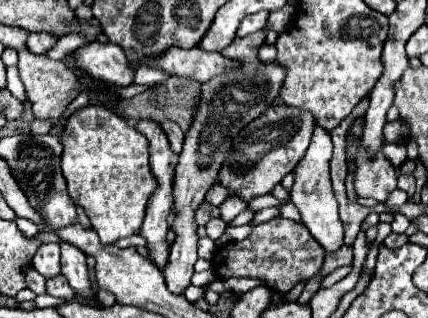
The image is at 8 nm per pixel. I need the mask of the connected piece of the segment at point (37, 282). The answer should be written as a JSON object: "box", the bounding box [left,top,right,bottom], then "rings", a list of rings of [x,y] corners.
{"box":[21,267,45,295],"rings":[[[23,267],[21,271],[23,271],[23,275],[25,275],[27,287],[29,287],[35,295],[45,293],[45,277],[43,277],[41,273],[37,273],[33,267]]]}

